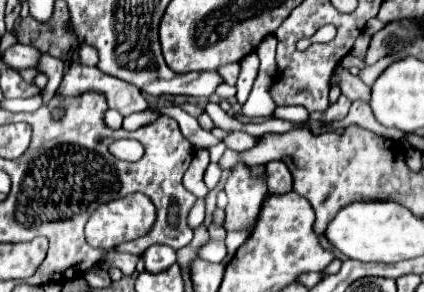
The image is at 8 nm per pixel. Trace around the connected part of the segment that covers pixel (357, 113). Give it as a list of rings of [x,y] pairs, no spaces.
[[[361,100],[352,103],[351,111],[346,118],[340,121],[327,122],[325,126],[327,126],[328,129],[337,130],[344,129],[351,124],[356,124],[364,129],[369,129],[377,135],[395,140],[395,142],[399,142],[405,135],[405,133],[399,129],[388,128],[379,124],[373,116],[369,104]]]

